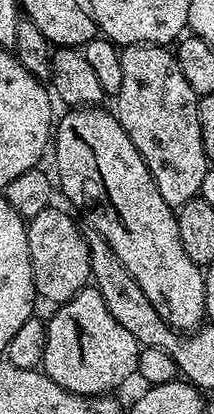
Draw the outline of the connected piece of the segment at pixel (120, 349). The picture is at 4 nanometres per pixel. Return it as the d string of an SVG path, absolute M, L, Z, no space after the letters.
M94 286L78 290L74 298L53 312L56 313L46 320L48 329L42 371L58 382L58 386L74 394L102 396L115 393L119 384L137 375L141 346L134 334L125 330L114 314L110 314L106 302L102 302L102 294L98 294Z

